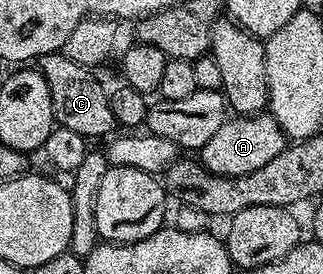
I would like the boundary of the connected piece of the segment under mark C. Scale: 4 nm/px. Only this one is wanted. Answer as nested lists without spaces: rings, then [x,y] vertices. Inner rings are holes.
[[[62,51],[39,57],[37,67],[45,82],[49,82],[49,98],[53,102],[53,114],[58,127],[74,130],[76,134],[88,138],[106,137],[116,131],[108,89],[103,89],[102,82],[94,76],[96,73],[90,67],[73,62]]]

